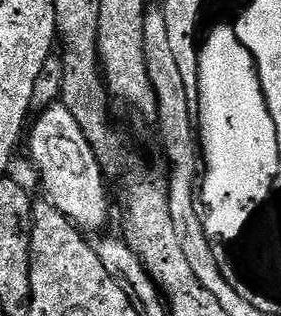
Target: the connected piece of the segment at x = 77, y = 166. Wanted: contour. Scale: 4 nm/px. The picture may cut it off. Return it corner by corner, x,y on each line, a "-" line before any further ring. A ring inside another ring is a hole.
60,102
41,109
39,116
42,117
35,119
29,129
28,144
30,140
30,156
42,171
45,199
83,230
104,227
110,216
110,200
106,197
108,180
88,138
84,138
84,130
76,126
76,118

